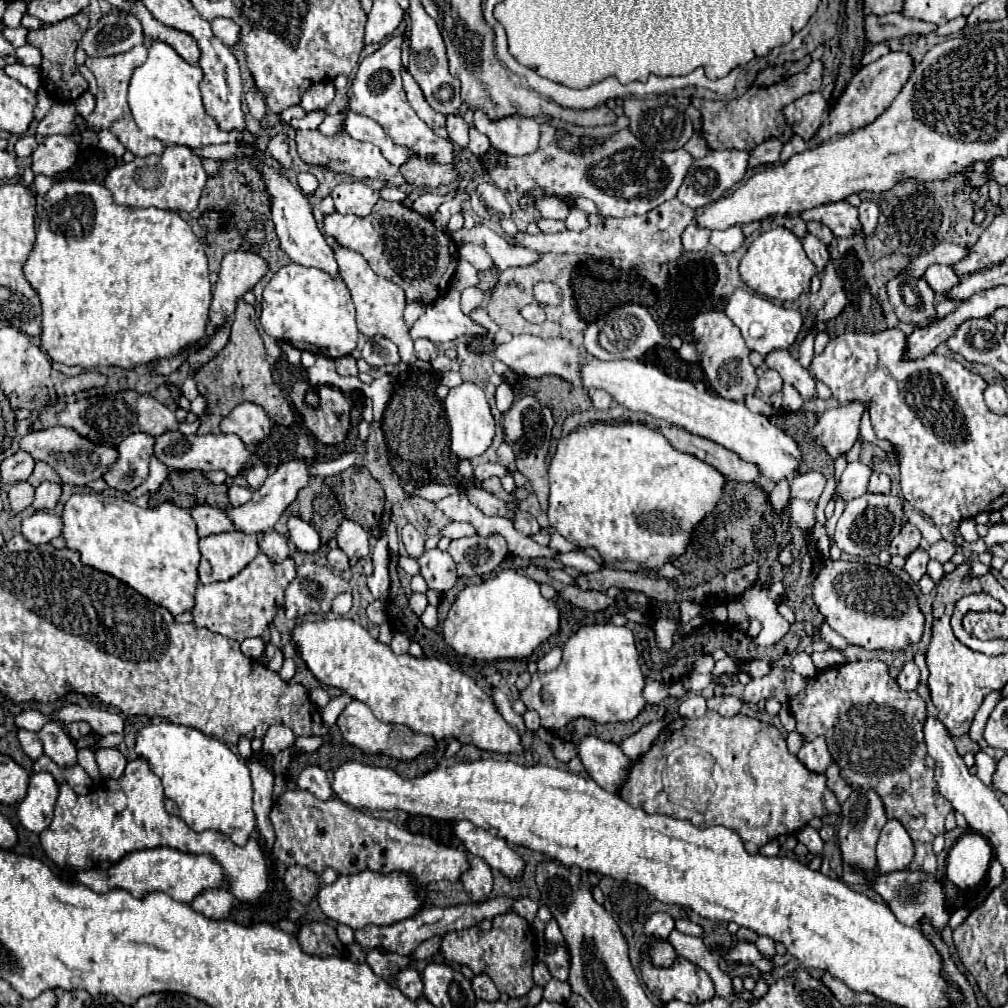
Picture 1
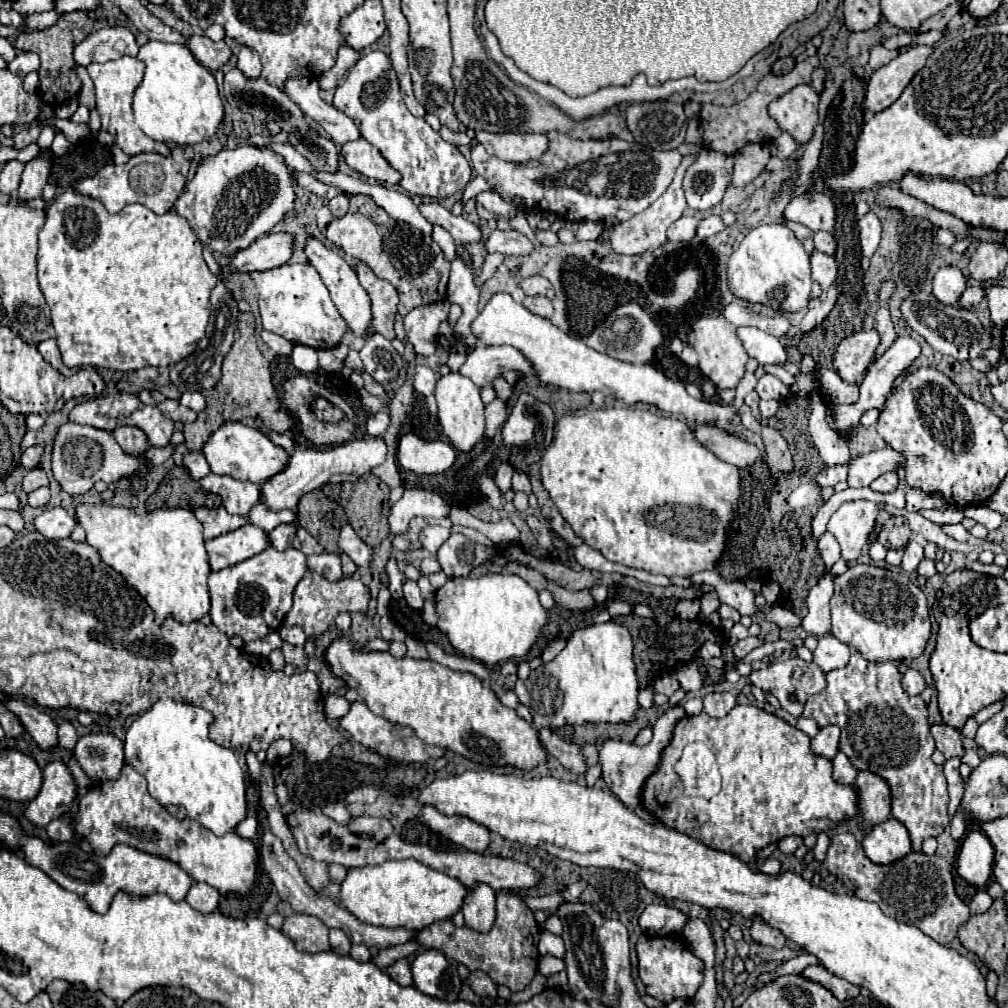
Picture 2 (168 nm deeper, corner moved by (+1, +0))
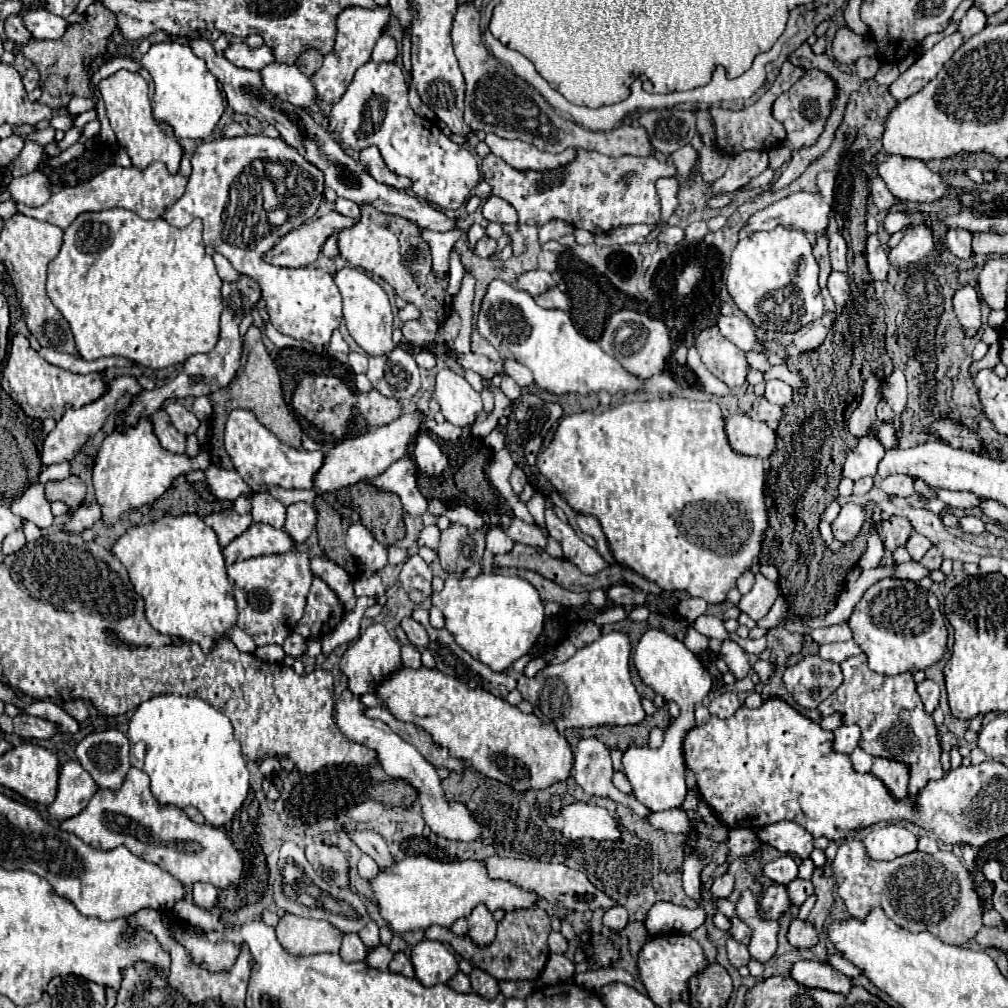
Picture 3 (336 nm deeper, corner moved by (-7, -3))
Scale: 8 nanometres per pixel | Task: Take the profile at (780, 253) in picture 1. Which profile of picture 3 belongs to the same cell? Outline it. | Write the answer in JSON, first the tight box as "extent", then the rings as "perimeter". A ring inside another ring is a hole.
{"extent":[726,227,824,331],"perimeter":[[[776,227],[740,239],[732,253],[726,285],[734,303],[762,329],[796,331],[824,313],[812,245],[796,229]]]}

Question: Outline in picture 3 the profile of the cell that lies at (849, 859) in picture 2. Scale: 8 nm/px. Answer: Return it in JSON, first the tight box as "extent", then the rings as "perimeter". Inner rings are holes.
{"extent":[832,839,982,945],"perimeter":[[[848,839],[838,847],[832,869],[834,869],[834,883],[838,889],[838,895],[844,899],[848,913],[858,919],[862,919],[862,915],[866,915],[870,907],[882,907],[886,915],[900,927],[906,927],[908,931],[914,931],[914,933],[928,931],[948,945],[964,945],[964,941],[972,939],[982,927],[982,909],[980,909],[978,895],[974,891],[974,881],[970,873],[964,869],[964,865],[950,851],[938,851],[934,855],[914,851],[914,853],[896,857],[894,861],[874,861],[866,855],[866,847],[862,841]]]}

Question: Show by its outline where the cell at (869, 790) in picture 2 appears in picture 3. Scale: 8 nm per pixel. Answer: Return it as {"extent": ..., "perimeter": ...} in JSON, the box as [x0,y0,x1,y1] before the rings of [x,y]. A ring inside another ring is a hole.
{"extent":[870,759,908,799],"perimeter":[[[874,759],[870,773],[886,785],[888,793],[894,799],[904,799],[908,795],[908,771],[904,763],[894,763],[888,759]]]}

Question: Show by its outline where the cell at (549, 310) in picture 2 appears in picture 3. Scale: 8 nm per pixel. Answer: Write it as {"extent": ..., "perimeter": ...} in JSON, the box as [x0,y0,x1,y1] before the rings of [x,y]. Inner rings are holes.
{"extent":[534,287,570,311],"perimeter":[[[552,287],[550,291],[544,291],[542,295],[534,297],[534,301],[536,301],[540,307],[546,307],[546,309],[562,309],[562,311],[568,311],[568,309],[570,309],[568,297],[566,297],[558,287]]]}

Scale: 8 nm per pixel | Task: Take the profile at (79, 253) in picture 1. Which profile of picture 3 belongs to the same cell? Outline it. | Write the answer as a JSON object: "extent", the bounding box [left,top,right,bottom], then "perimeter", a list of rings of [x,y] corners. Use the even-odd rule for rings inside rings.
{"extent":[46,209,222,369],"perimeter":[[[126,209],[80,213],[72,221],[72,225],[64,229],[62,247],[60,247],[58,255],[48,265],[48,285],[46,287],[48,287],[48,295],[50,295],[52,303],[60,309],[64,319],[70,323],[70,331],[74,335],[76,349],[84,361],[94,361],[100,357],[124,357],[124,359],[130,359],[132,363],[140,363],[150,369],[164,369],[170,365],[182,365],[188,357],[192,357],[196,353],[208,353],[218,341],[218,333],[220,333],[218,321],[220,321],[220,313],[222,313],[222,295],[220,295],[222,279],[216,273],[212,257],[204,251],[200,219],[194,219],[188,227],[178,229],[178,227],[172,227],[166,219],[142,219],[136,213],[126,211]]]}

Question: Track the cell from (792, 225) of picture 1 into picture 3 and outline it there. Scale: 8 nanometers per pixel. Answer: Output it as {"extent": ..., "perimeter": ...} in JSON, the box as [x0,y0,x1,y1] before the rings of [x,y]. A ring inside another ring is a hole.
{"extent":[813,235,831,289],"perimeter":[[[819,235],[813,245],[813,255],[819,265],[819,286],[821,289],[827,287],[827,280],[831,273],[831,263],[828,251],[828,238],[826,235]]]}

